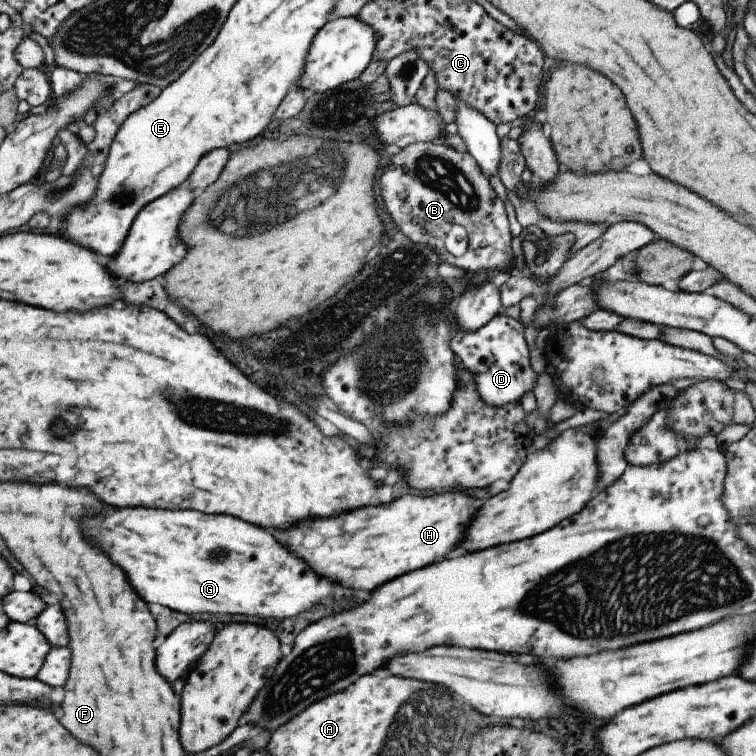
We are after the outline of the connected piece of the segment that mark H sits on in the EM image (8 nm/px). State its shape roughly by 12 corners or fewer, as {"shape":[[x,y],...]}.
{"shape":[[402,496],[284,530],[322,578],[374,590],[452,552],[472,502]]}

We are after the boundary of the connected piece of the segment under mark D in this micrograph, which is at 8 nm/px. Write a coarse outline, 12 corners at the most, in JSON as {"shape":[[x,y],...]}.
{"shape":[[500,312],[448,346],[490,406],[538,374],[524,325]]}

